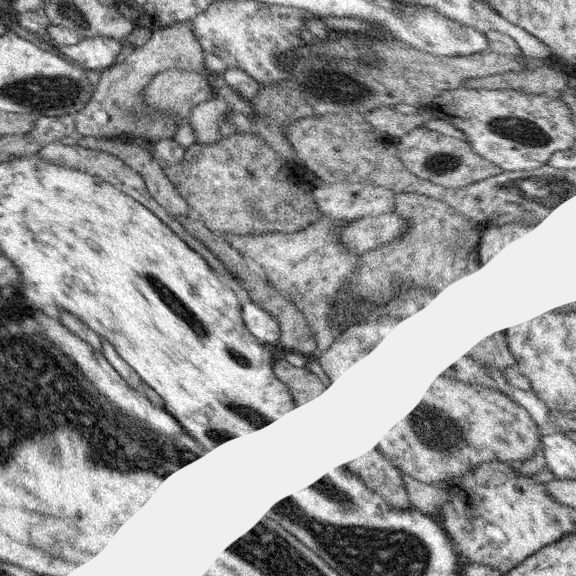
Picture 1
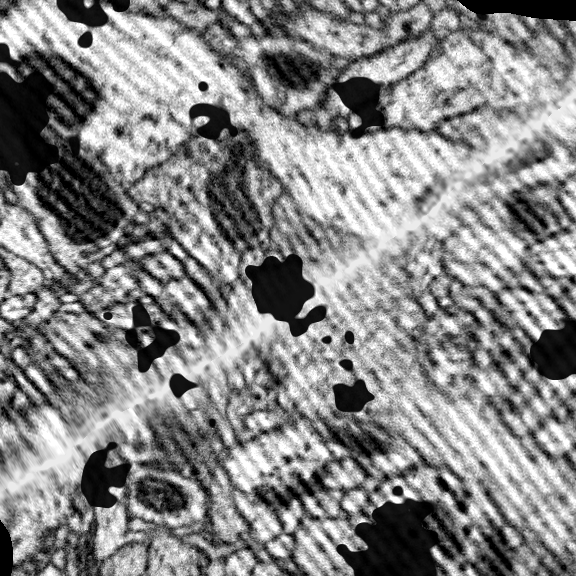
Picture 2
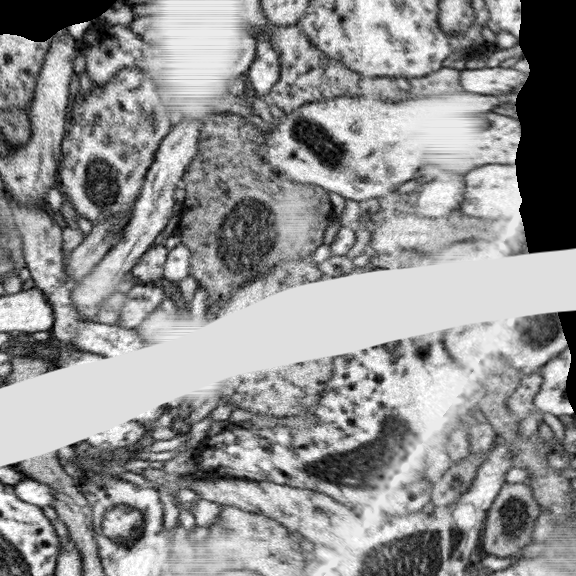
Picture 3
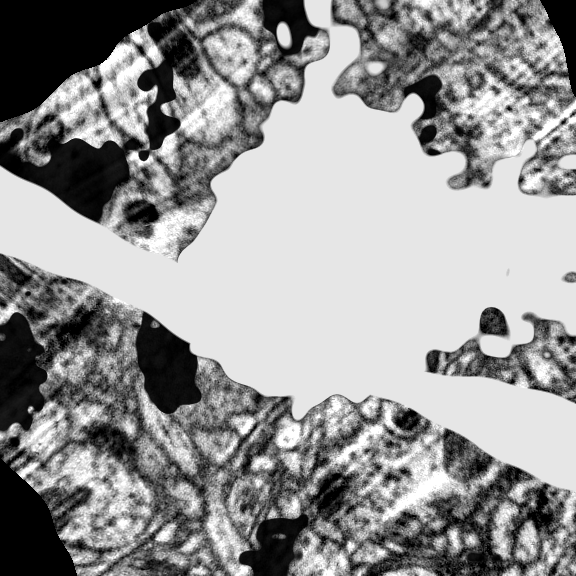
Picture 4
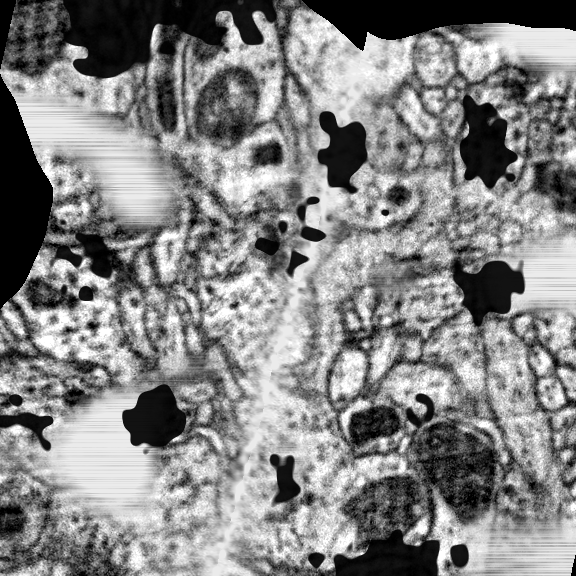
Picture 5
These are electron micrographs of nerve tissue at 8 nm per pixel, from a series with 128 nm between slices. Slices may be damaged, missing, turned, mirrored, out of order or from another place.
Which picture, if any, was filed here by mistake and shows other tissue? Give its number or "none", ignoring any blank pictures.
1

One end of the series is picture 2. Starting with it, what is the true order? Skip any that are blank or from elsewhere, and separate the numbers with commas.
2, 3, 4, 5

